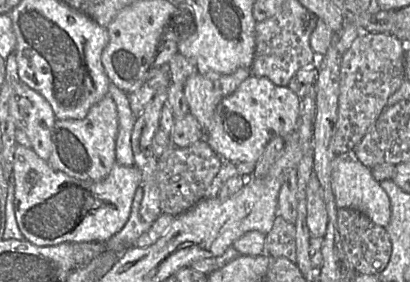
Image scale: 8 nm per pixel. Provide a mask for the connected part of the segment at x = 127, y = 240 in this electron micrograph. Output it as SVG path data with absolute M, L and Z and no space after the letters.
M139 187L133 199L130 217L122 230L107 241L106 248L108 250L122 254L124 251L133 247L139 236L152 226L153 223L146 222L139 216L142 197L143 190Z

